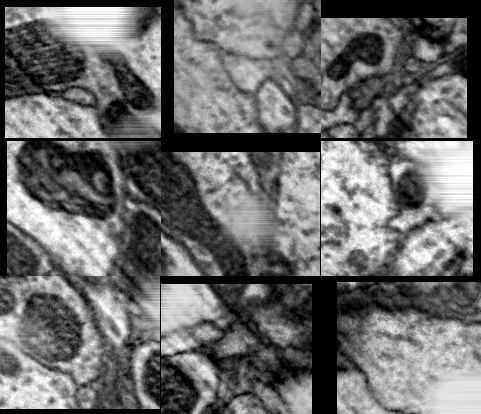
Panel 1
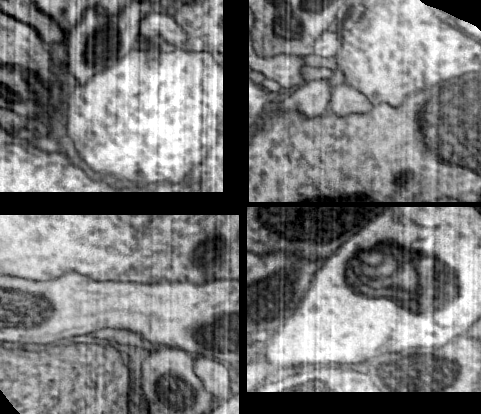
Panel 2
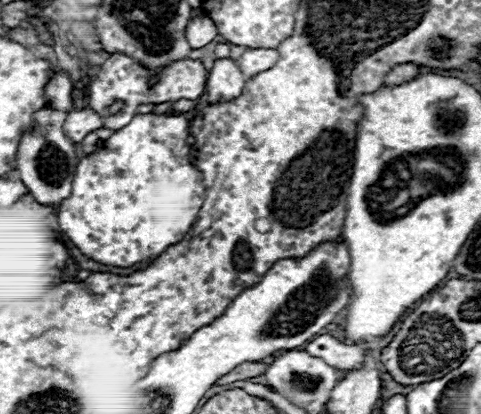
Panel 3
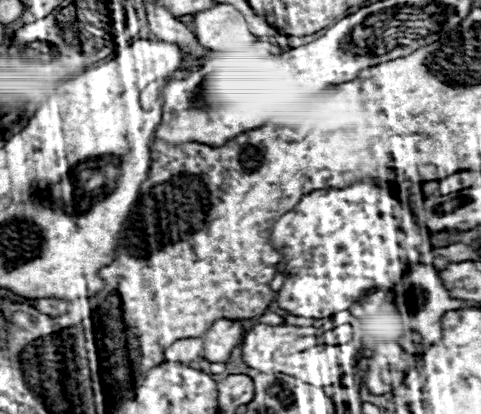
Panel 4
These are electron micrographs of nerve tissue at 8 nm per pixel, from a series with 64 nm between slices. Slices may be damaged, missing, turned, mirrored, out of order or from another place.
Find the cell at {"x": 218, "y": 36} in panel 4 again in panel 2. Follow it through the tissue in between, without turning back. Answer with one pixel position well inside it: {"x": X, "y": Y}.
{"x": 175, "y": 395}

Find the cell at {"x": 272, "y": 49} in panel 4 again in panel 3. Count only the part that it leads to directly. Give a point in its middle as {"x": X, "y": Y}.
{"x": 249, "y": 370}

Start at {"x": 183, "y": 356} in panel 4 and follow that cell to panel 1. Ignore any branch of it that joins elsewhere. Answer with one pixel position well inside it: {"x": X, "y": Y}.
{"x": 247, "y": 74}

